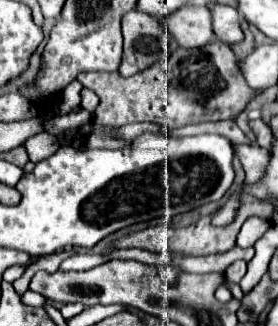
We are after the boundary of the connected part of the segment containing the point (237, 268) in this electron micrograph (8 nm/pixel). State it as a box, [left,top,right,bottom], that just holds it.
[226,260,246,282]

